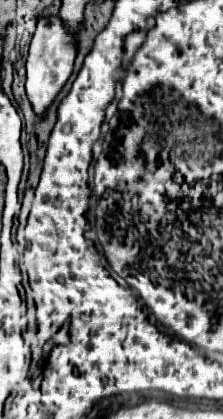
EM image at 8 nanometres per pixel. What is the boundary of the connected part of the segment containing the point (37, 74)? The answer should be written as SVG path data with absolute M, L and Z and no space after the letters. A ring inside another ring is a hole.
M48 17L40 19L36 33L30 43L30 53L26 59L26 95L28 101L36 113L36 117L44 117L56 95L62 91L66 81L72 75L74 67L74 57L76 57L76 47L74 47L74 37L64 29L62 21L58 17Z

